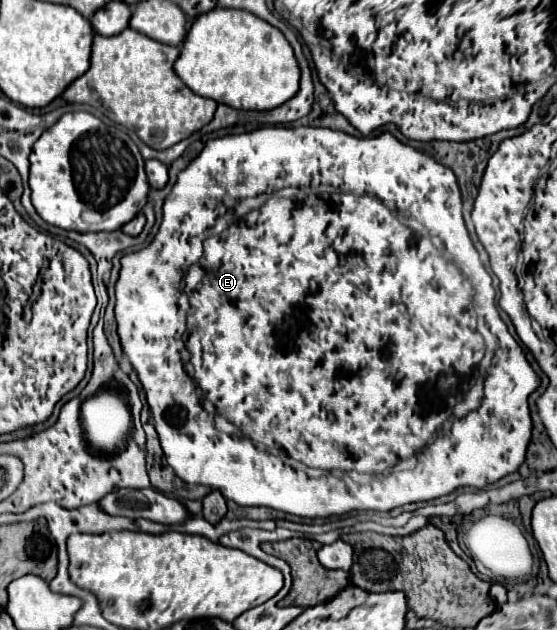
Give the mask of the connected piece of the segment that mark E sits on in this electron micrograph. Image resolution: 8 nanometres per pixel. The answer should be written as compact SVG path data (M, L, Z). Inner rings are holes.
M264 125L251 133L243 133L243 135L229 135L229 137L221 137L221 139L213 139L213 141L209 141L207 145L205 145L205 149L201 151L201 155L189 165L189 167L185 167L181 173L179 173L179 179L177 179L177 183L173 185L173 189L171 189L171 193L167 195L167 199L165 199L165 205L163 205L163 221L161 221L161 227L159 227L159 233L155 235L155 239L151 241L151 245L149 247L145 247L145 249L141 249L141 251L135 251L135 253L129 253L129 255L123 255L121 257L121 273L119 273L119 279L117 279L117 283L115 283L115 293L117 293L117 301L115 301L115 319L117 319L117 333L119 333L119 337L121 337L121 345L123 345L123 351L127 353L127 357L129 357L129 361L131 361L131 365L133 365L133 369L139 373L139 379L141 379L141 383L143 383L143 389L145 389L145 395L147 395L147 403L149 403L149 407L151 407L151 417L153 417L153 425L155 425L155 429L157 429L157 433L159 433L159 439L161 439L161 447L163 447L163 451L165 451L165 457L167 457L167 463L173 467L173 471L175 471L175 475L177 477L181 477L185 483L199 483L199 485L209 485L209 487L213 487L213 489L219 489L221 491L221 495L225 497L225 499L229 499L229 501L235 501L237 505L241 505L241 507L251 507L251 505L263 505L263 507L271 507L271 509L279 509L279 511L285 511L285 513L293 513L293 515L299 515L299 517L331 517L331 515L343 515L343 513L349 513L349 511L359 511L359 509L367 509L367 511L389 511L389 509L393 509L393 507L401 507L401 505L407 505L407 503L415 503L415 501L431 501L431 499L437 499L437 497L443 497L443 495L449 495L451 491L455 491L457 487L485 487L485 485L489 485L489 483L493 483L493 481L497 481L497 479L501 479L501 477L505 477L505 475L509 475L509 473L513 473L513 471L517 471L519 469L519 465L525 461L525 449L527 449L527 443L529 443L529 439L531 439L531 417L529 417L529 405L527 405L527 399L529 399L529 393L533 393L537 387L539 387L539 377L537 377L537 373L531 369L531 365L527 363L527 359L525 359L525 353L523 353L523 349L521 349L521 345L511 337L511 333L507 331L507 325L501 321L501 317L499 317L499 313L497 313L497 307L495 307L495 291L493 291L493 285L491 285L491 277L489 277L489 273L485 271L485 267L481 265L481 261L479 261L479 253L475 251L475 247L473 247L473 243L471 243L471 239L469 239L469 233L467 233L467 229L465 229L465 223L463 223L463 215L461 215L461 197L459 197L461 193L459 193L459 189L457 189L457 179L455 179L455 175L453 175L453 171L449 169L449 167L443 167L443 165L439 165L437 161L433 161L431 157L427 157L427 155L423 155L423 153L419 153L419 151L415 151L413 147L409 147L409 145L403 145L403 143L399 143L395 137L391 137L389 133L383 133L383 135L377 135L377 137L353 137L353 135L347 135L347 133L341 133L341 131L333 131L333 129L323 129L323 127L293 127L293 126L273 126L273 125ZM321 183L325 183L327 187L331 187L333 191L331 193L323 193L323 195L307 195L307 197L303 197L303 199L271 199L261 211L253 211L253 215L247 215L247 219L245 219L245 225L231 225L227 231L223 231L221 235L213 235L213 237L209 237L207 241L205 241L205 255L199 259L199 263L195 263L195 265L191 265L189 267L189 273L187 273L187 285L185 285L185 269L187 269L187 257L189 257L189 241L199 233L199 231L203 231L203 229L207 229L207 227L213 227L215 225L215 221L223 215L223 213L227 213L227 211L233 211L237 205L239 205L239 201L243 201L243 199L247 199L247 197L255 197L255 195L261 195L261 193L267 193L267 191L279 191L279 189L283 189L283 187L299 187L299 189L303 189L303 187L311 187L311 185L321 185ZM399 213L401 215L405 215L404 219L406 221L406 225L419 237L428 237L431 239L432 243L436 247L436 237L439 239L443 239L443 245L445 245L445 255L447 255L447 259L449 261L455 261L455 265L459 265L459 269L463 269L463 275L471 281L471 285L473 285L473 291L471 291L471 285L469 285L469 281L461 275L461 271L459 269L453 269L453 265L445 259L445 257L441 257L441 253L431 245L431 243L425 243L425 247L419 247L417 245L417 241L411 241L411 235L413 233L409 233L409 229L407 227L403 227L403 223L399 221ZM185 291L187 291L187 295L189 295L189 303L191 303L191 309L189 309L189 313L187 313L187 327L189 327L189 333L185 335L185 341L181 339L181 335L179 335L179 325L177 325L177 315L179 315L179 303L181 303L181 299L185 299ZM469 291L471 291L471 301L475 301L475 311L477 311L477 315L483 315L483 319L485 319L485 323L487 323L487 327L491 329L491 333L497 337L497 341L499 341L499 347L495 349L495 359L493 359L493 363L491 363L491 367L487 369L487 377L485 377L485 397L483 397L483 401L481 401L481 405L475 409L475 411L471 411L467 417L463 417L463 419L455 419L453 421L453 425L451 425L451 429L449 431L437 431L443 423L445 423L445 419L449 419L451 417L451 375L469 375L471 373L471 369L475 369L475 365L481 361L481 357L483 357L483 353L485 353L485 343L483 343L483 337L477 333L477 315L475 315L475 311L473 311L473 307L471 307L471 303L469 303ZM185 343L187 343L187 347L189 347L189 351L191 351L191 363L193 363L193 367L195 367L195 379L197 379L197 383L199 383L199 387L203 389L203 393L205 393L205 397L207 399L211 399L213 403L215 403L215 407L217 407L217 411L223 415L223 417L227 417L231 423L235 423L235 425L239 425L239 429L245 433L245 435L241 435L239 439L235 439L235 437L231 437L231 435L227 435L227 433L221 433L221 431L217 431L215 429L215 423L213 423L213 417L201 407L201 401L199 401L199 395L197 395L197 387L195 387L195 383L189 379L189 375L187 375L187 371L183 369L183 359L181 359L181 351L185 351L187 347L185 347ZM257 441L259 443L263 443L263 445L267 445L267 447L277 447L270 448L268 451L265 449L261 449L261 447L257 447ZM281 451L285 451L287 455L291 455L293 459L297 459L297 461L303 461L305 465L309 465L309 467L315 467L315 469L323 469L323 475L319 475L319 477L311 477L311 475L307 475L307 473L303 473L303 471L297 471L297 469L293 469L298 465L297 462L288 461L289 456L286 455L286 463L285 463L285 454ZM415 455L415 459L411 459L411 463L407 463L407 465L397 465L399 461L405 461L405 459L409 459L409 457L413 457ZM347 471L359 471L359 473L367 473L367 475L371 475L371 481L369 483L357 483Z

